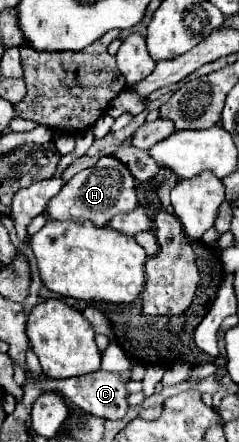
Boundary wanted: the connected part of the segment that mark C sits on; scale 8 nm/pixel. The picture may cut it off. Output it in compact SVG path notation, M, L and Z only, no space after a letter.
M98 370L92 374L86 374L84 378L64 378L64 380L48 380L44 378L44 384L48 386L48 390L56 390L60 394L64 394L64 398L72 404L76 404L78 408L82 408L84 412L104 418L104 420L122 420L126 416L128 410L128 390L126 390L126 382L130 382L132 372L106 372L106 370Z

